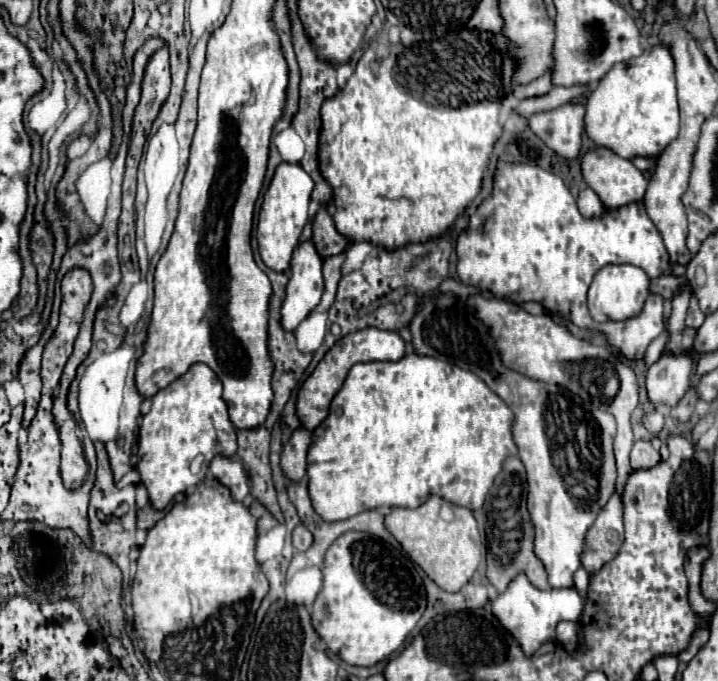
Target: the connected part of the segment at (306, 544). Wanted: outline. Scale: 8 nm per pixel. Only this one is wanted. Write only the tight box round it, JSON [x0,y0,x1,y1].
[293,524,313,550]

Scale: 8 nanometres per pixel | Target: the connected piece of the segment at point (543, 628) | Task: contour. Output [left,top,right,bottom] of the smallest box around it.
[493,572,583,654]

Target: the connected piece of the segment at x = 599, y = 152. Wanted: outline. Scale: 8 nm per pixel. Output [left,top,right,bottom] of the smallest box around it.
[581,146,647,208]

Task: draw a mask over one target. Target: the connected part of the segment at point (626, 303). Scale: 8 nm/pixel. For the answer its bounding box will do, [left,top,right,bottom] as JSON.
[589,264,649,322]

